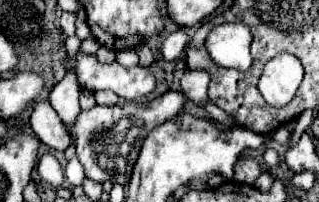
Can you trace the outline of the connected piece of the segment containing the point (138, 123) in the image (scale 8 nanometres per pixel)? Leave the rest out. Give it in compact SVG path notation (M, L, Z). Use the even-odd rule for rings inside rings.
M168 90L166 94L140 102L140 104L126 104L126 106L94 106L92 110L80 112L74 124L74 134L76 134L76 154L84 166L86 178L94 182L106 182L110 180L112 184L122 184L126 186L132 168L136 164L138 152L142 148L144 136L156 126L172 120L174 116L180 114L188 98L178 92L178 90Z

